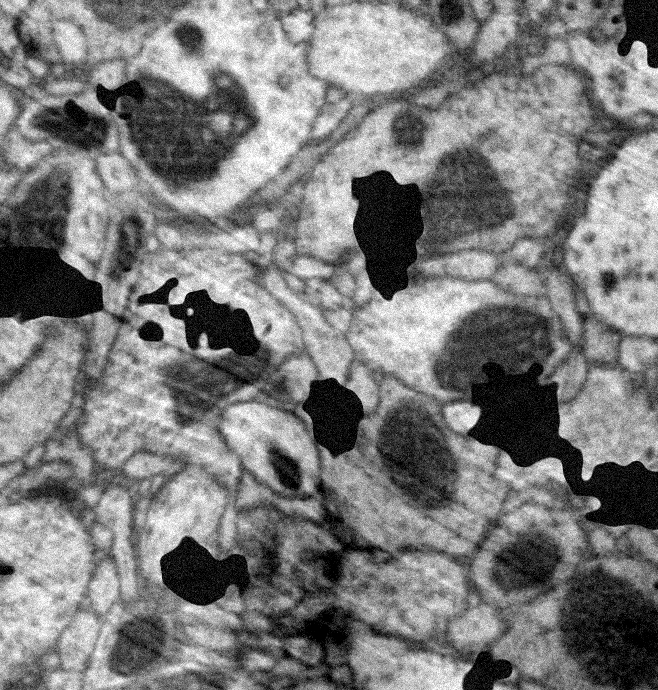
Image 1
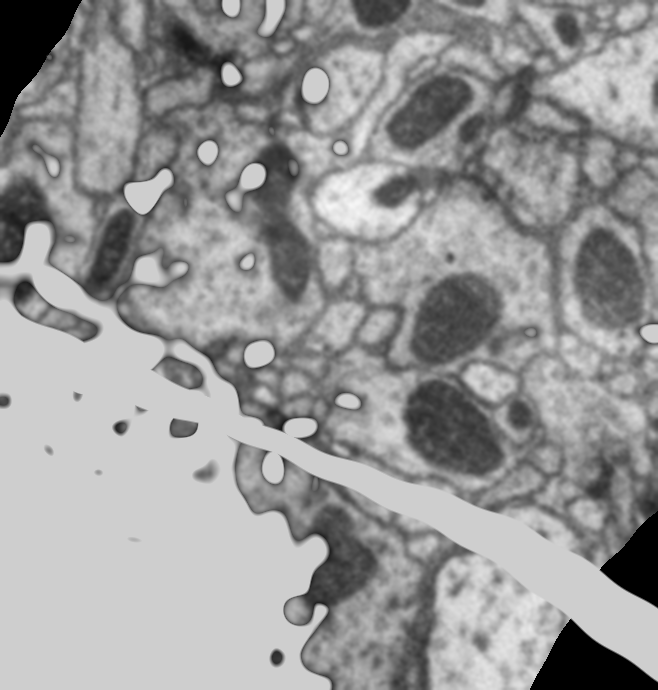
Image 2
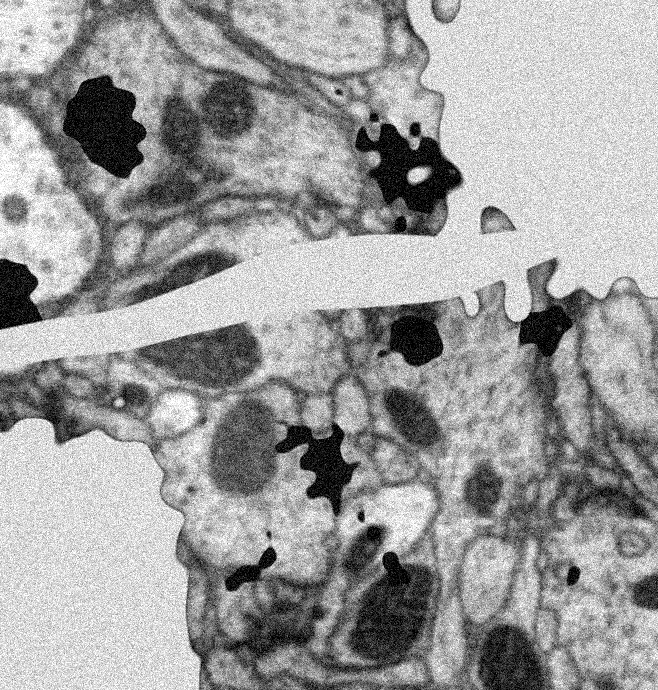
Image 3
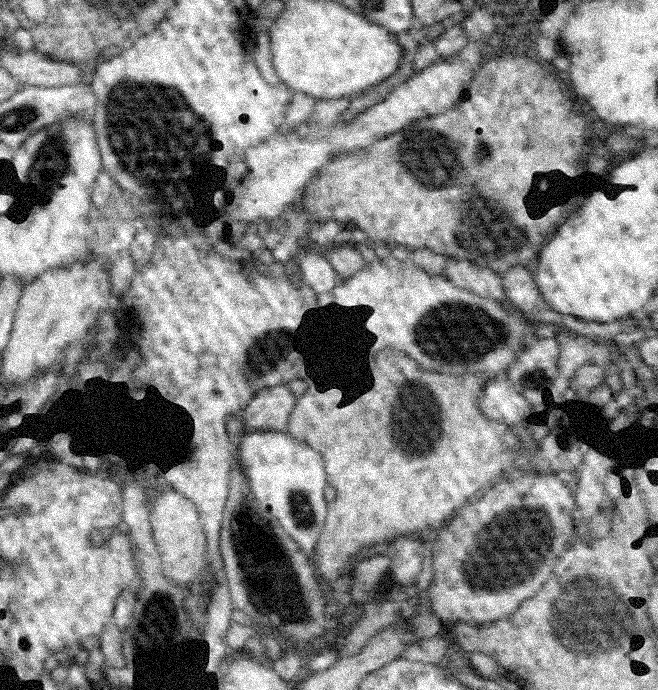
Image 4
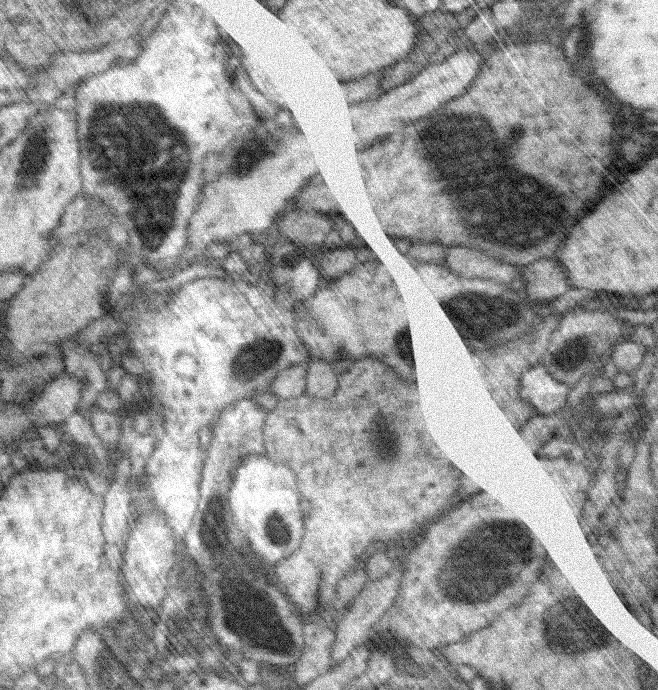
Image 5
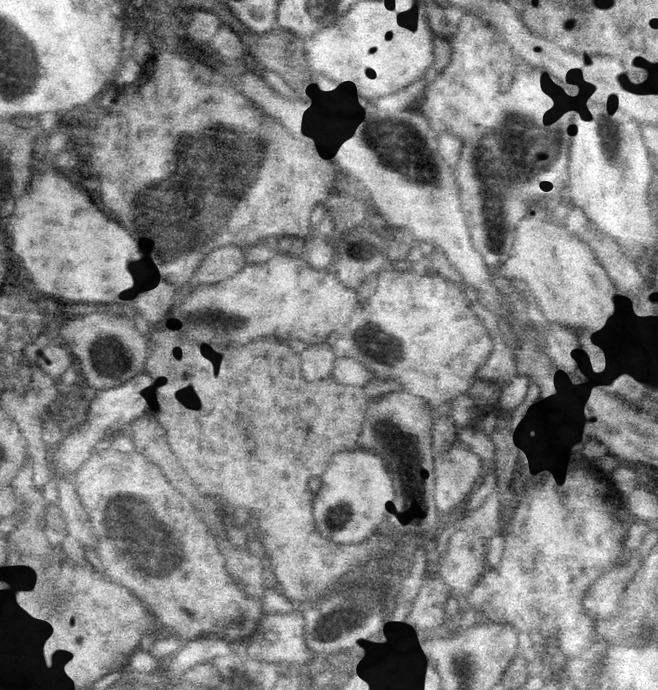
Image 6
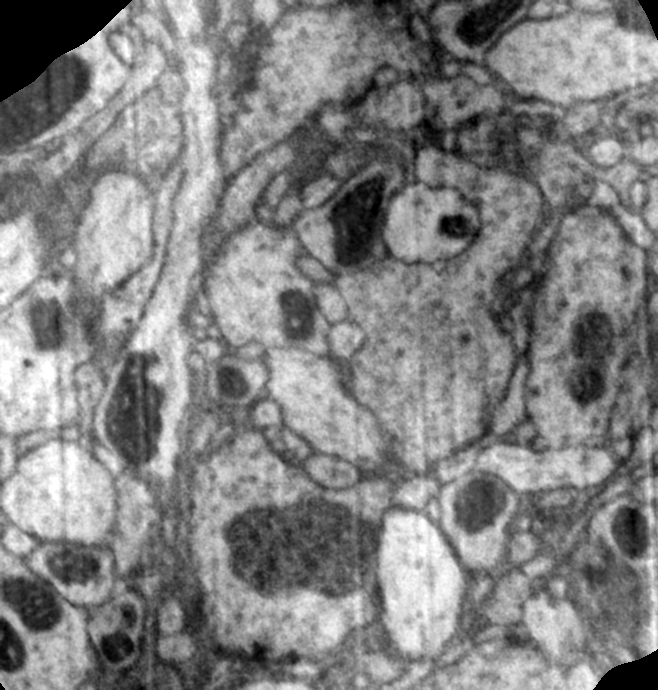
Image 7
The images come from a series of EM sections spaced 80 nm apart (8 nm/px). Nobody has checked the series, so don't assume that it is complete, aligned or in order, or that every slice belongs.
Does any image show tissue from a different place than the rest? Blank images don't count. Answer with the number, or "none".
none

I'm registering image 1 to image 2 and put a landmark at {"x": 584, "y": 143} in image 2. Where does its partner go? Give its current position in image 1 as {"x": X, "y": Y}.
{"x": 431, "y": 637}

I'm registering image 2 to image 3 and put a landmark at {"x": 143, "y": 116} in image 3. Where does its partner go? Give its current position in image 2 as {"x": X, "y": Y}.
{"x": 347, "y": 618}

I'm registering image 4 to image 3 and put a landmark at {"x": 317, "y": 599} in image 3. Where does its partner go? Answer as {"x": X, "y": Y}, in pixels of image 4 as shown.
{"x": 331, "y": 560}

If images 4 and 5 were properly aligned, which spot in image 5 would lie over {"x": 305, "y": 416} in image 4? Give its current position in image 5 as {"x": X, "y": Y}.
{"x": 280, "y": 432}

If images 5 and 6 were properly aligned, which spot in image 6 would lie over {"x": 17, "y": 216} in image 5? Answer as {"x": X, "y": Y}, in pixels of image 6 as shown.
{"x": 626, "y": 222}

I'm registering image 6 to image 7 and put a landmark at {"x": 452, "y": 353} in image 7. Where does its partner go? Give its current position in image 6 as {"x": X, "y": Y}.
{"x": 241, "y": 433}

